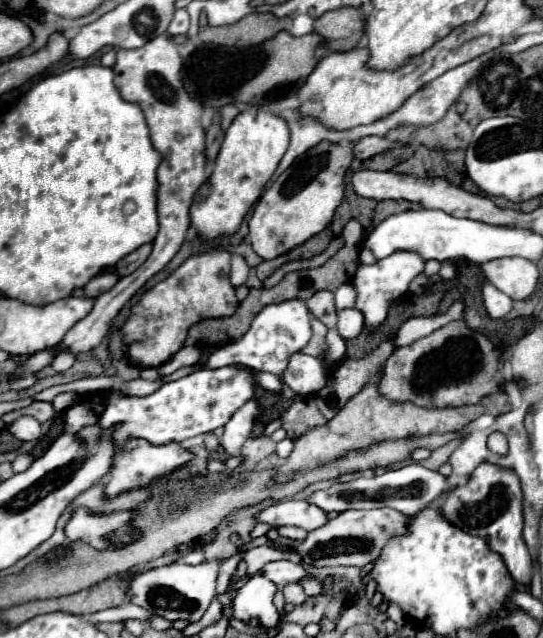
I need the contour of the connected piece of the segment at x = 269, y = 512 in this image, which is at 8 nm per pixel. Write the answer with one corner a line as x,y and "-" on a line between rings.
288,499
274,503
260,513
256,513
258,523
268,523
270,527
280,527
280,525
296,525
306,531
312,531
320,525
324,525
326,513
322,509
316,509
316,505
308,505
308,501
298,501
298,499

